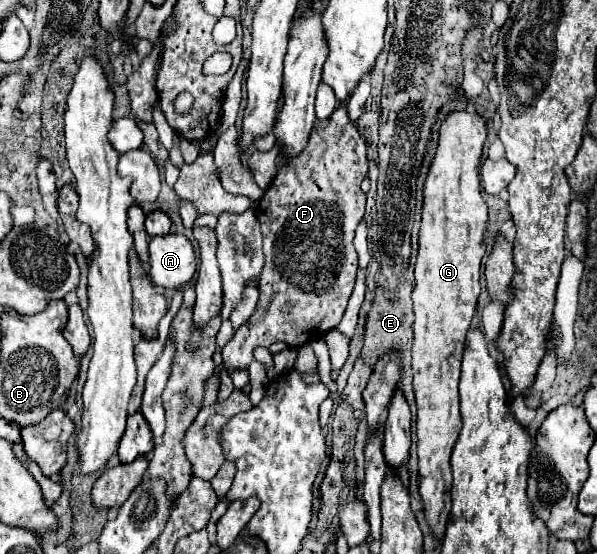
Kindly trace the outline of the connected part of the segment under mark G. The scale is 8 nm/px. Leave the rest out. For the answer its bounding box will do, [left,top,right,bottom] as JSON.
[413,110,487,538]

